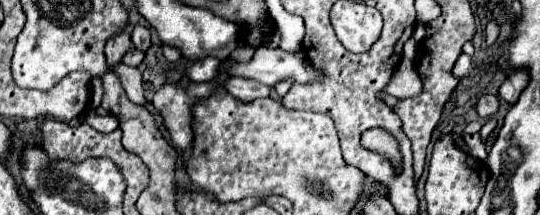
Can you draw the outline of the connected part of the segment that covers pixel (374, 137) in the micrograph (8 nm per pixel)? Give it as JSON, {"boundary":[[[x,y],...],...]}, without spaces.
{"boundary":[[[369,129],[362,134],[361,143],[365,148],[385,154],[389,158],[395,174],[399,174],[399,170],[401,170],[399,142],[395,142],[395,138],[391,138],[391,134],[387,134],[387,130]]]}

